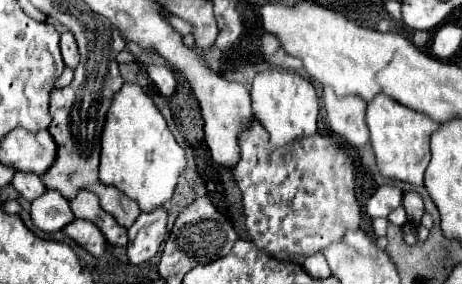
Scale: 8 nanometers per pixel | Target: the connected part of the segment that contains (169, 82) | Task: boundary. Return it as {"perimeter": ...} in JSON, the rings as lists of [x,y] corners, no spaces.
{"perimeter":[[[147,66],[147,74],[153,80],[153,84],[161,96],[169,98],[175,92],[175,76],[171,70],[167,70],[165,66]]]}

